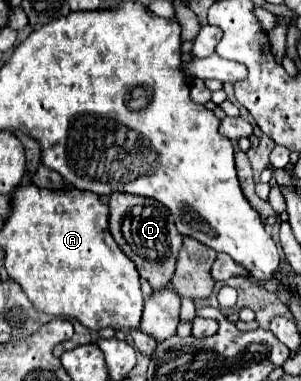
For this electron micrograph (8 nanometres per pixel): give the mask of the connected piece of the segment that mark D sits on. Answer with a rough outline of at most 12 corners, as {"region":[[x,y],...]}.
{"region":[[112,193],[110,233],[152,289],[182,247],[168,207]]}

